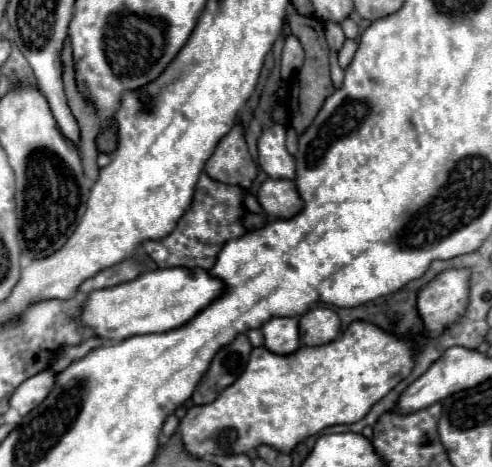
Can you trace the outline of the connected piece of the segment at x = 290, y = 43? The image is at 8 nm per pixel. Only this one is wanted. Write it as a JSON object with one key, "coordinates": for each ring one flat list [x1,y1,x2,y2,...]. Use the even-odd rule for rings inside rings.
{"coordinates":[[289,35,285,39,285,47,283,47,283,61,287,63,287,59,291,61,291,65,303,61,303,47,301,47,299,39,293,37,293,35]]}

